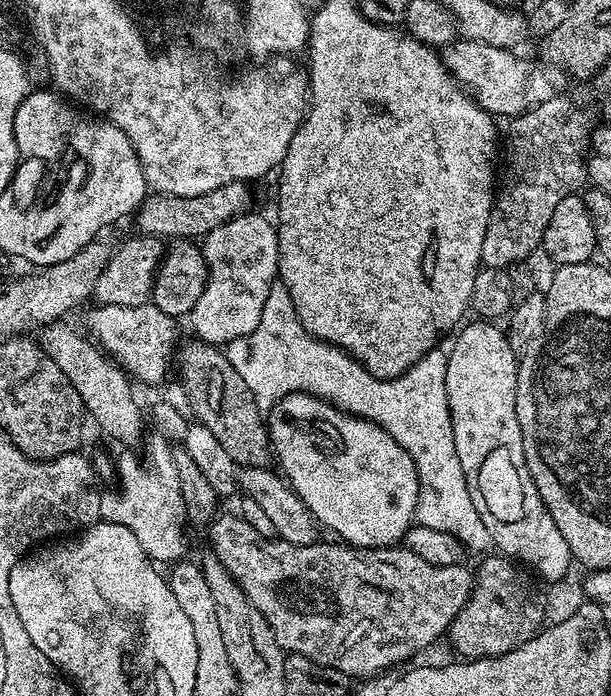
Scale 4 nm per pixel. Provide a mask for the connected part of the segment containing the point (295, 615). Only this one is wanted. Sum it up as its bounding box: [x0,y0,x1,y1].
[215,515,474,676]

